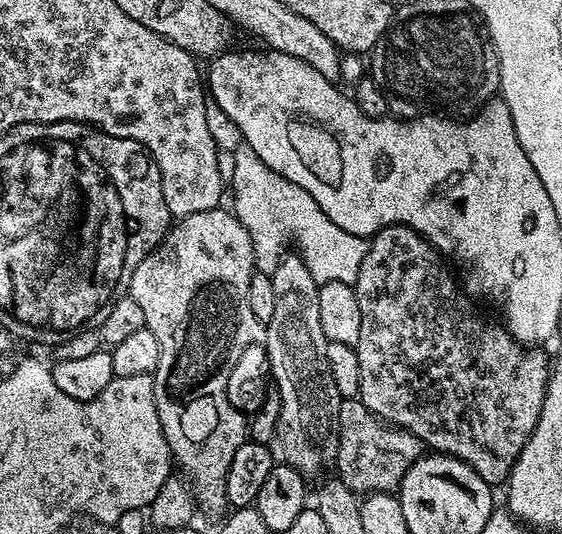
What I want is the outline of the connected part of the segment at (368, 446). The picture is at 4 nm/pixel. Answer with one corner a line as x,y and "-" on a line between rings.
345,399
340,405
339,444
334,470
337,477
359,497
398,492
405,473
423,458
425,444
413,433
378,419
359,399

